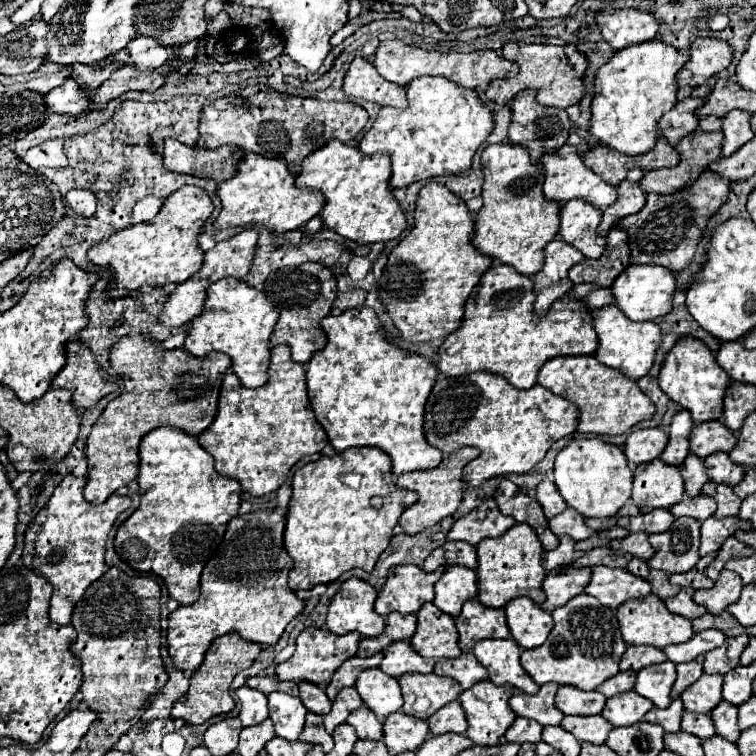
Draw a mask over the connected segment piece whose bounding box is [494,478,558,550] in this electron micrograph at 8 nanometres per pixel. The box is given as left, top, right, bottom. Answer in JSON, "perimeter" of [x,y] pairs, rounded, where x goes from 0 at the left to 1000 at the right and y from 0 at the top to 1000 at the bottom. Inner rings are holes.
{"perimeter":[[[667,632],[653,653],[653,661],[656,661],[659,672],[664,675],[664,680],[677,683],[683,690],[690,690],[690,693],[698,693],[701,698],[706,698],[720,728],[733,728],[738,722],[738,712],[728,704],[725,688],[722,688],[714,667],[706,659],[690,653],[680,638]]]}

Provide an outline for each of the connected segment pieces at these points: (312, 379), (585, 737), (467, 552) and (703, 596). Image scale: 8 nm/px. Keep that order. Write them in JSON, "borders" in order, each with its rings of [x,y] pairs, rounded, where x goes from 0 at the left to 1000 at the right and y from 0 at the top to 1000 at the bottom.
{"borders":[[[[487,405],[455,410],[447,418],[431,418],[423,431],[431,439],[434,455],[421,463],[407,479],[407,524],[415,548],[431,569],[437,587],[444,593],[444,598],[455,598],[466,590],[505,593],[519,608],[521,630],[579,616],[587,601],[579,598],[579,593],[569,590],[561,577],[561,537],[579,497],[579,484],[574,481],[574,476],[516,455],[508,444],[508,434],[497,413]]],[[[746,947],[743,963],[751,966],[757,974],[762,974],[767,981],[799,984],[804,968],[812,960],[796,947]]],[[[590,717],[585,725],[574,728],[563,741],[561,741],[561,754],[574,757],[579,749],[598,749],[608,746],[616,751],[630,754],[632,738],[630,738],[630,725],[624,720],[614,717]]],[[[955,754],[952,765],[944,770],[944,775],[939,780],[921,780],[918,783],[918,796],[934,802],[942,812],[952,812],[966,799],[971,799],[976,794],[979,780],[981,780],[979,762],[966,754]]]]}

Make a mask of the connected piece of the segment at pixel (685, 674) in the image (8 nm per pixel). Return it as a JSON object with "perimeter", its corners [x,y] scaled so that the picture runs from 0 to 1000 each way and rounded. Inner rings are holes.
{"perimeter":[[[915,873],[913,878],[897,878],[894,889],[897,889],[897,894],[894,894],[894,902],[889,907],[889,923],[897,923],[913,905],[918,905],[931,892],[929,878],[921,873]]]}

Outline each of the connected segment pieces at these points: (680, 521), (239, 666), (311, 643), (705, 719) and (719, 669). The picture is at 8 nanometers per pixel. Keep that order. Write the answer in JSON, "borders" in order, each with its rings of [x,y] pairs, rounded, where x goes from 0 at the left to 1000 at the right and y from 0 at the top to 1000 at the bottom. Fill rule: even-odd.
{"borders":[[[[905,683],[894,685],[886,701],[862,706],[860,720],[868,733],[857,741],[860,751],[876,754],[881,759],[902,759],[915,754],[926,741],[926,693],[929,690]]],[[[304,836],[296,839],[291,844],[286,844],[275,862],[272,870],[267,876],[267,881],[257,889],[257,894],[251,897],[251,913],[246,921],[241,921],[230,937],[228,937],[228,950],[241,950],[251,958],[270,958],[272,952],[291,947],[291,944],[302,944],[310,937],[310,926],[304,921],[304,905],[310,899],[310,894],[325,884],[331,884],[331,878],[341,870],[347,854],[339,849],[328,849],[323,847],[317,839]]],[[[405,831],[392,844],[392,862],[389,862],[389,868],[384,873],[378,873],[378,876],[365,881],[365,894],[368,894],[368,899],[389,899],[389,902],[407,899],[413,905],[431,907],[431,905],[437,905],[442,886],[455,873],[471,868],[474,849],[476,849],[476,839],[474,836],[463,836],[458,841],[442,841],[431,831]]],[[[905,942],[905,947],[902,947],[902,966],[923,974],[926,979],[934,979],[934,976],[947,971],[939,944],[918,944],[918,942]]],[[[979,839],[971,844],[960,844],[960,849],[952,857],[944,857],[942,862],[934,865],[931,873],[931,889],[934,892],[960,892],[968,884],[979,878],[979,865],[989,854],[989,841]]]]}

